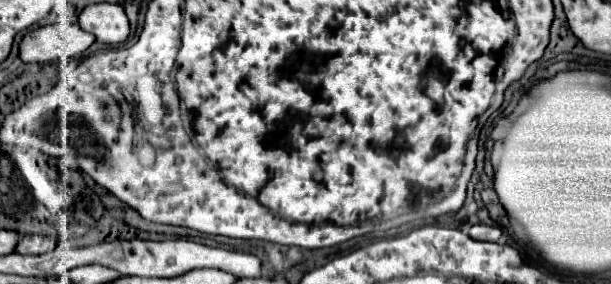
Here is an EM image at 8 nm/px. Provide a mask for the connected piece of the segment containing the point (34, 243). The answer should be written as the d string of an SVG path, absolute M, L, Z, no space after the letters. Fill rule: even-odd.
M26 234L26 236L22 236L22 240L18 242L16 252L18 252L18 254L42 254L42 252L48 252L50 248L54 248L54 246L56 246L56 240L54 240L54 238Z

